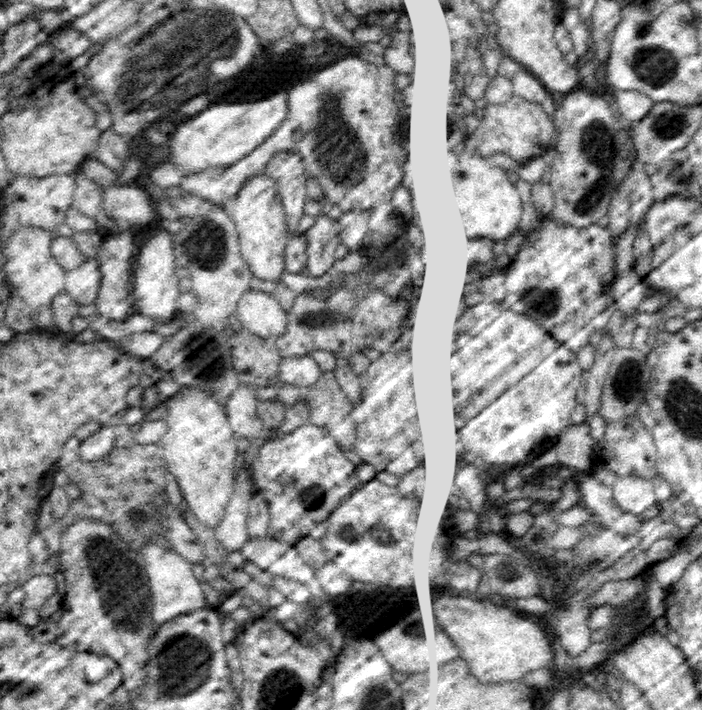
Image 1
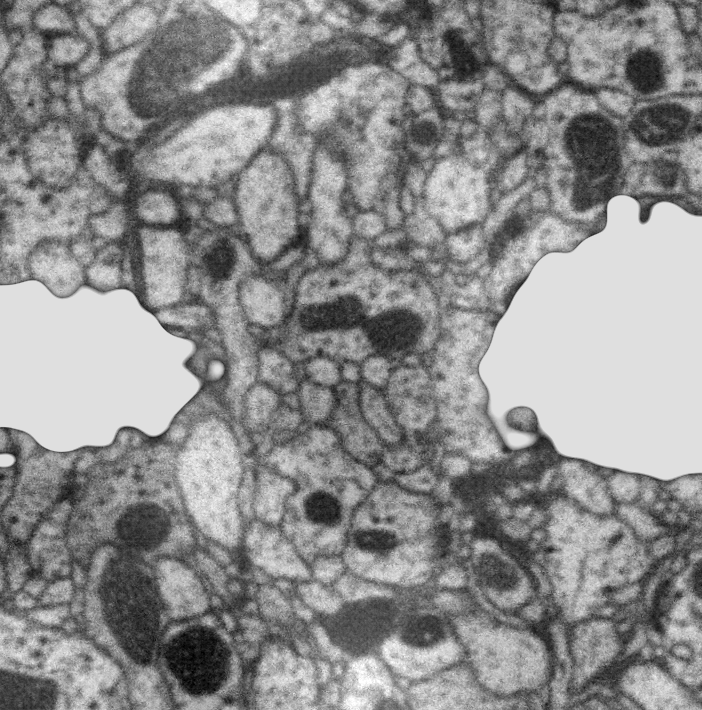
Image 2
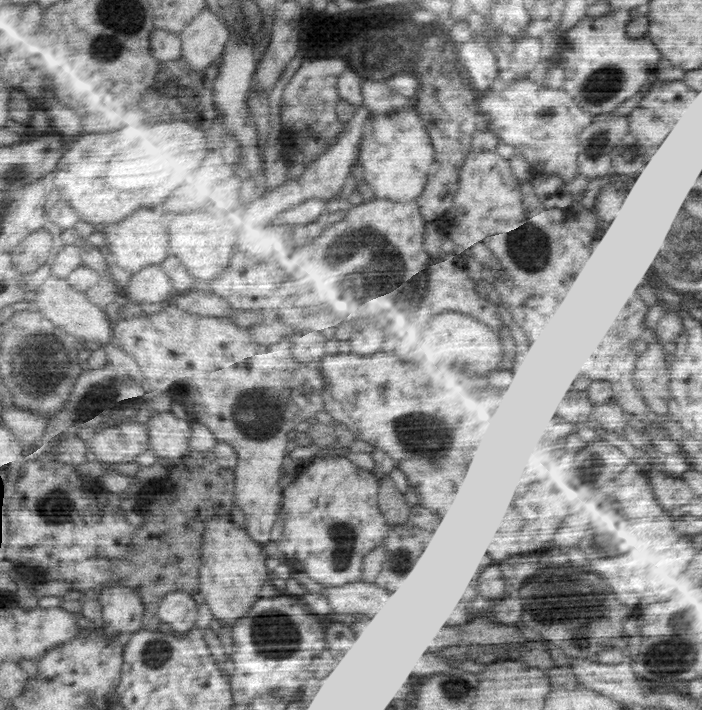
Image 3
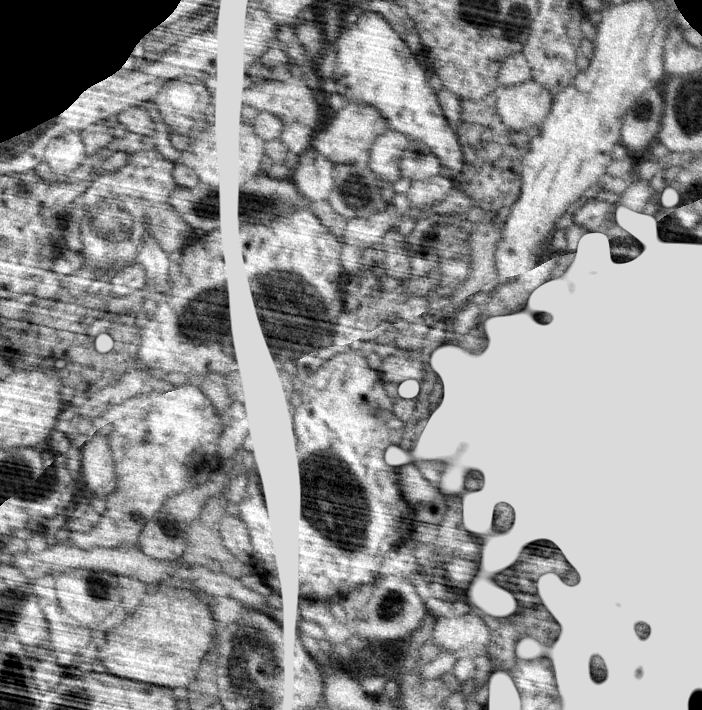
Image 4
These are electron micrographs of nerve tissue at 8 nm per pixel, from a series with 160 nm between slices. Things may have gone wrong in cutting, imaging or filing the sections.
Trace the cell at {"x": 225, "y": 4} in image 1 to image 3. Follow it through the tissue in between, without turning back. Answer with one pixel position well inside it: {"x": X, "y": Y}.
{"x": 204, "y": 40}

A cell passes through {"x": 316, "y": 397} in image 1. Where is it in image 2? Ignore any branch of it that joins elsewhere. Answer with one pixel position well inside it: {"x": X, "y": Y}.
{"x": 359, "y": 440}

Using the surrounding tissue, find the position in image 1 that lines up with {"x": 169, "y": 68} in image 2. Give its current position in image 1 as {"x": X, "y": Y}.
{"x": 163, "y": 68}

